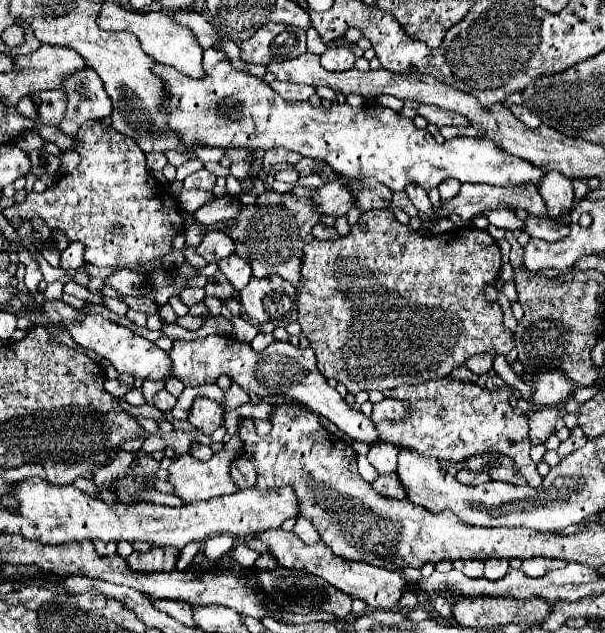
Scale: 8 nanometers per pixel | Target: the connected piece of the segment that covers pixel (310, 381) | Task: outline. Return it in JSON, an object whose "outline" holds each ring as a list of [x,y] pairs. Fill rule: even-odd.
{"outline":[[[209,335],[195,341],[179,339],[173,343],[169,355],[173,361],[173,375],[181,379],[185,385],[191,387],[207,385],[207,383],[215,383],[219,375],[229,375],[247,393],[255,393],[259,399],[275,399],[275,401],[283,397],[299,399],[299,403],[303,403],[313,413],[327,417],[353,441],[363,441],[367,445],[377,445],[381,441],[373,421],[365,417],[361,411],[349,407],[345,399],[337,393],[337,389],[329,387],[327,379],[319,373],[315,365],[315,353],[309,347],[297,349],[291,343],[273,341],[273,345],[269,345],[265,351],[256,353],[249,344],[239,343],[231,335]]]}

